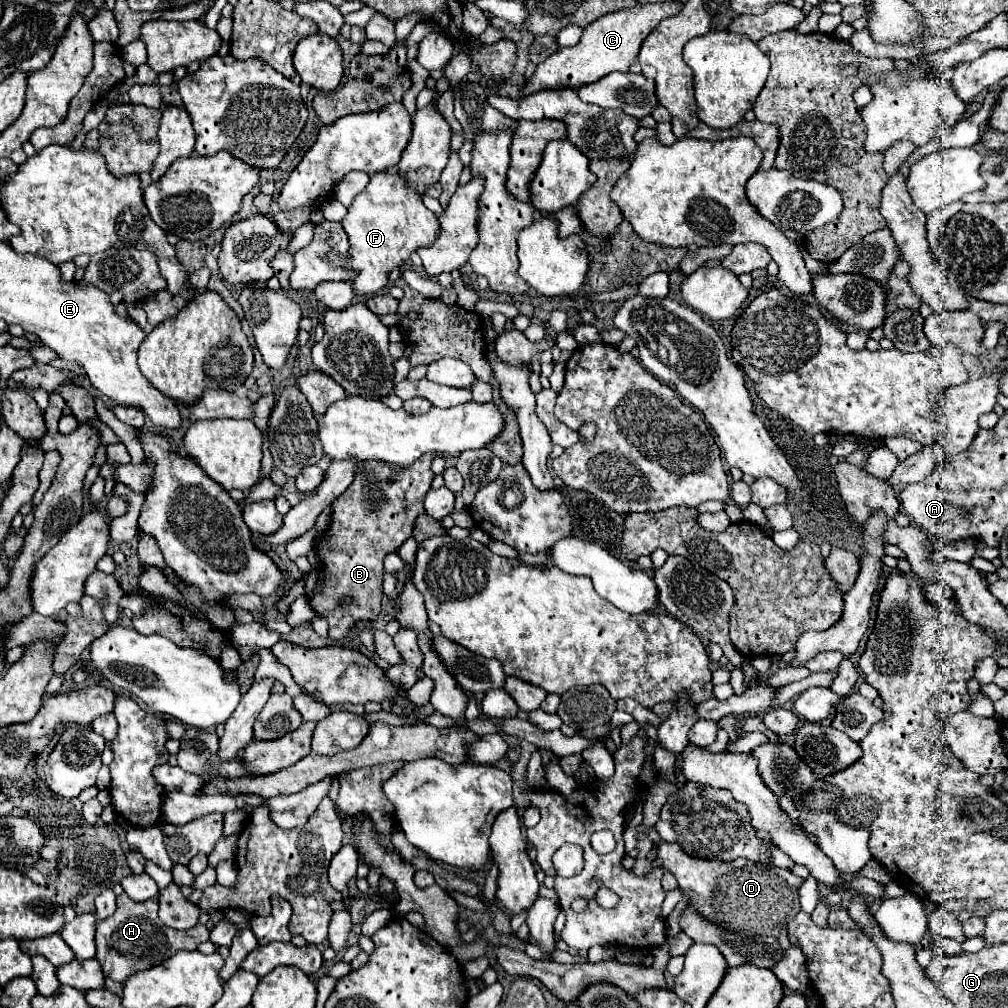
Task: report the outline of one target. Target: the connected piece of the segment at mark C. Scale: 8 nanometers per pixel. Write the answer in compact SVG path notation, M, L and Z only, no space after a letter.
M659 1L659 3L635 5L629 7L627 11L615 11L611 15L599 17L597 21L585 27L581 41L575 47L557 49L543 63L539 63L533 77L527 79L523 93L531 95L541 89L559 89L559 87L577 89L579 85L599 81L601 77L613 71L629 71L629 65L637 59L643 39L659 25L661 19L677 15L681 7L683 7L681 1Z

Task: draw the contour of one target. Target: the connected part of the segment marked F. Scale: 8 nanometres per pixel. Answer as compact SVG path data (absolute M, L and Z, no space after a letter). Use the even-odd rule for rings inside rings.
M381 171L371 177L367 189L353 199L341 225L351 245L351 263L347 267L359 273L353 279L355 295L379 293L387 285L391 269L407 261L419 247L431 245L439 235L439 219L425 207L423 195L407 187L407 179L391 171Z

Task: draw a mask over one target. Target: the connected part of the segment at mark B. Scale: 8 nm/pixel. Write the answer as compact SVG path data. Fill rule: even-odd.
M423 455L419 457L411 467L401 469L395 473L393 485L401 487L403 499L381 499L381 463L379 461L365 461L365 475L355 475L355 481L351 483L351 487L339 495L339 499L335 499L333 503L333 517L331 517L331 525L329 529L315 541L315 549L319 553L319 561L323 563L321 573L325 577L325 591L319 595L311 597L311 605L317 613L323 613L329 621L329 637L333 639L341 639L347 635L347 629L355 623L355 621L367 621L367 619L375 619L381 611L381 599L383 599L383 559L387 553L397 551L405 539L411 537L413 531L413 521L415 517L419 517L423 513L423 499L425 493L431 489L431 481L433 481L433 471L431 471L431 461L435 455ZM343 595L351 595L353 603L349 603L347 607L339 607L339 599Z

